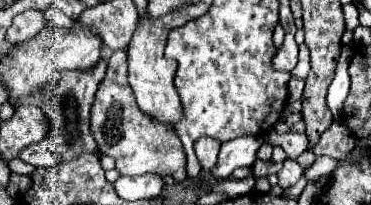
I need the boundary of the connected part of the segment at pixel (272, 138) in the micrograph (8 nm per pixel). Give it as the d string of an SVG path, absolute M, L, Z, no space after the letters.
M274 129L270 133L266 133L266 141L272 145L280 145L286 147L286 155L288 159L296 161L308 147L308 137L304 133L286 133L286 135L278 135Z

